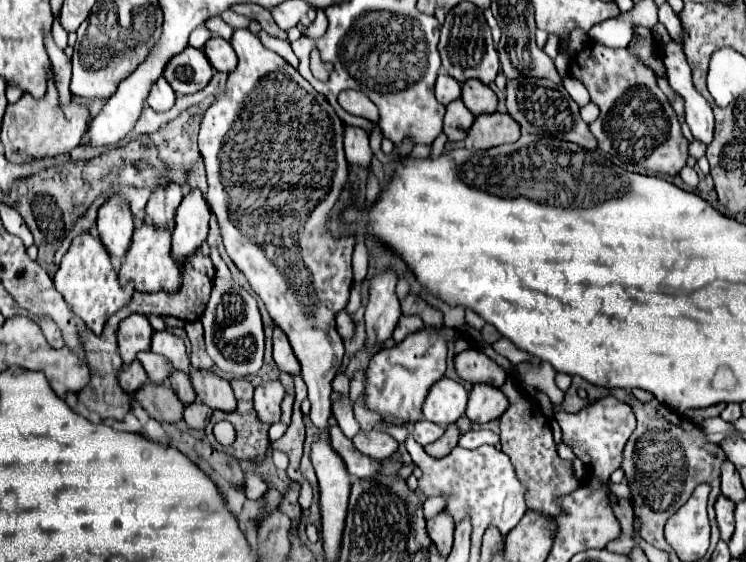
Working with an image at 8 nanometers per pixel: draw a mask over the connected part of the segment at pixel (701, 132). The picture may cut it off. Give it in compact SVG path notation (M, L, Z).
M686 63L686 75L680 73L680 79L678 79L678 75L672 75L672 89L676 89L676 93L684 99L686 123L688 123L694 139L702 141L704 145L710 145L712 135L714 135L712 107L700 93L696 93L688 63Z

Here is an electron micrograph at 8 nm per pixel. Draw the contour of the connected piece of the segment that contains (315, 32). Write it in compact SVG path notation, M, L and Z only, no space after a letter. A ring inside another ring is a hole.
M322 9L316 11L316 19L308 27L298 25L298 29L302 31L302 35L308 35L310 39L318 39L326 31L326 27L328 27L328 21L326 21L326 15L324 15Z

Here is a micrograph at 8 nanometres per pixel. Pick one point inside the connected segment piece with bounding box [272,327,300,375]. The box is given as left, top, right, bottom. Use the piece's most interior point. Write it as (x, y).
(283, 355)

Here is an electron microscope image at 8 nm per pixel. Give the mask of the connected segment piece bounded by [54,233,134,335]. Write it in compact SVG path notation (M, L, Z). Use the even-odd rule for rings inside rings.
M84 233L74 239L72 247L68 249L68 253L64 255L60 263L60 269L54 275L54 287L64 297L72 313L80 317L86 323L86 327L96 335L102 333L108 317L112 317L114 313L118 313L122 307L130 303L132 293L134 293L132 283L126 287L118 283L118 275L112 269L108 251L100 243L100 239L92 233Z

